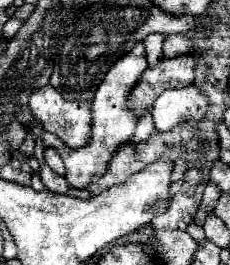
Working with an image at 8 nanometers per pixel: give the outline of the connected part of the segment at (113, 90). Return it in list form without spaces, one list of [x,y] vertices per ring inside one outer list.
[[[137,42],[131,48],[131,52],[127,52],[123,58],[119,58],[119,62],[115,62],[115,66],[111,66],[111,70],[103,78],[101,86],[97,88],[97,94],[93,98],[93,138],[91,138],[91,144],[79,148],[79,150],[71,150],[63,142],[59,142],[59,140],[55,142],[57,152],[63,158],[65,168],[67,168],[65,178],[69,182],[69,186],[85,190],[91,182],[97,182],[107,172],[107,166],[109,166],[113,154],[117,152],[117,148],[131,142],[137,118],[127,108],[127,100],[129,100],[131,88],[135,86],[135,82],[139,80],[139,76],[143,74],[145,68],[147,68],[145,44]]]

